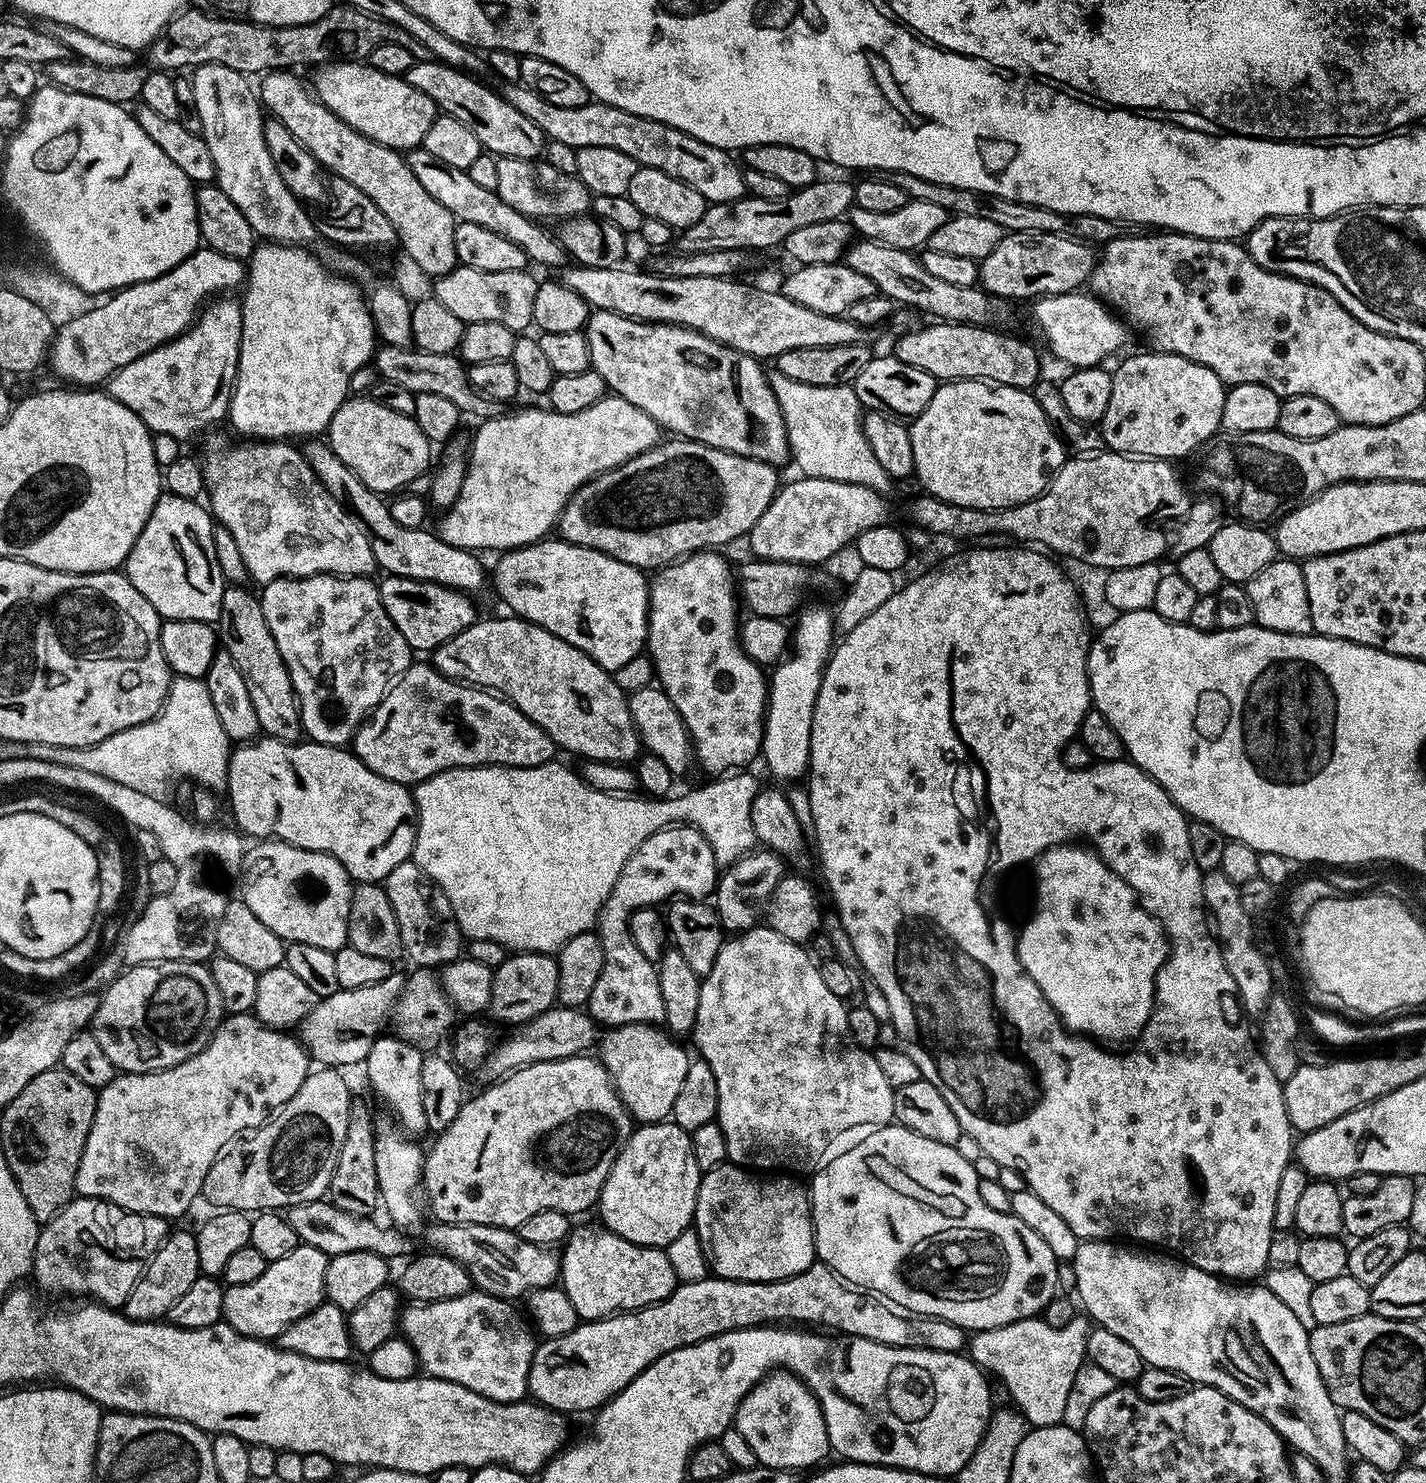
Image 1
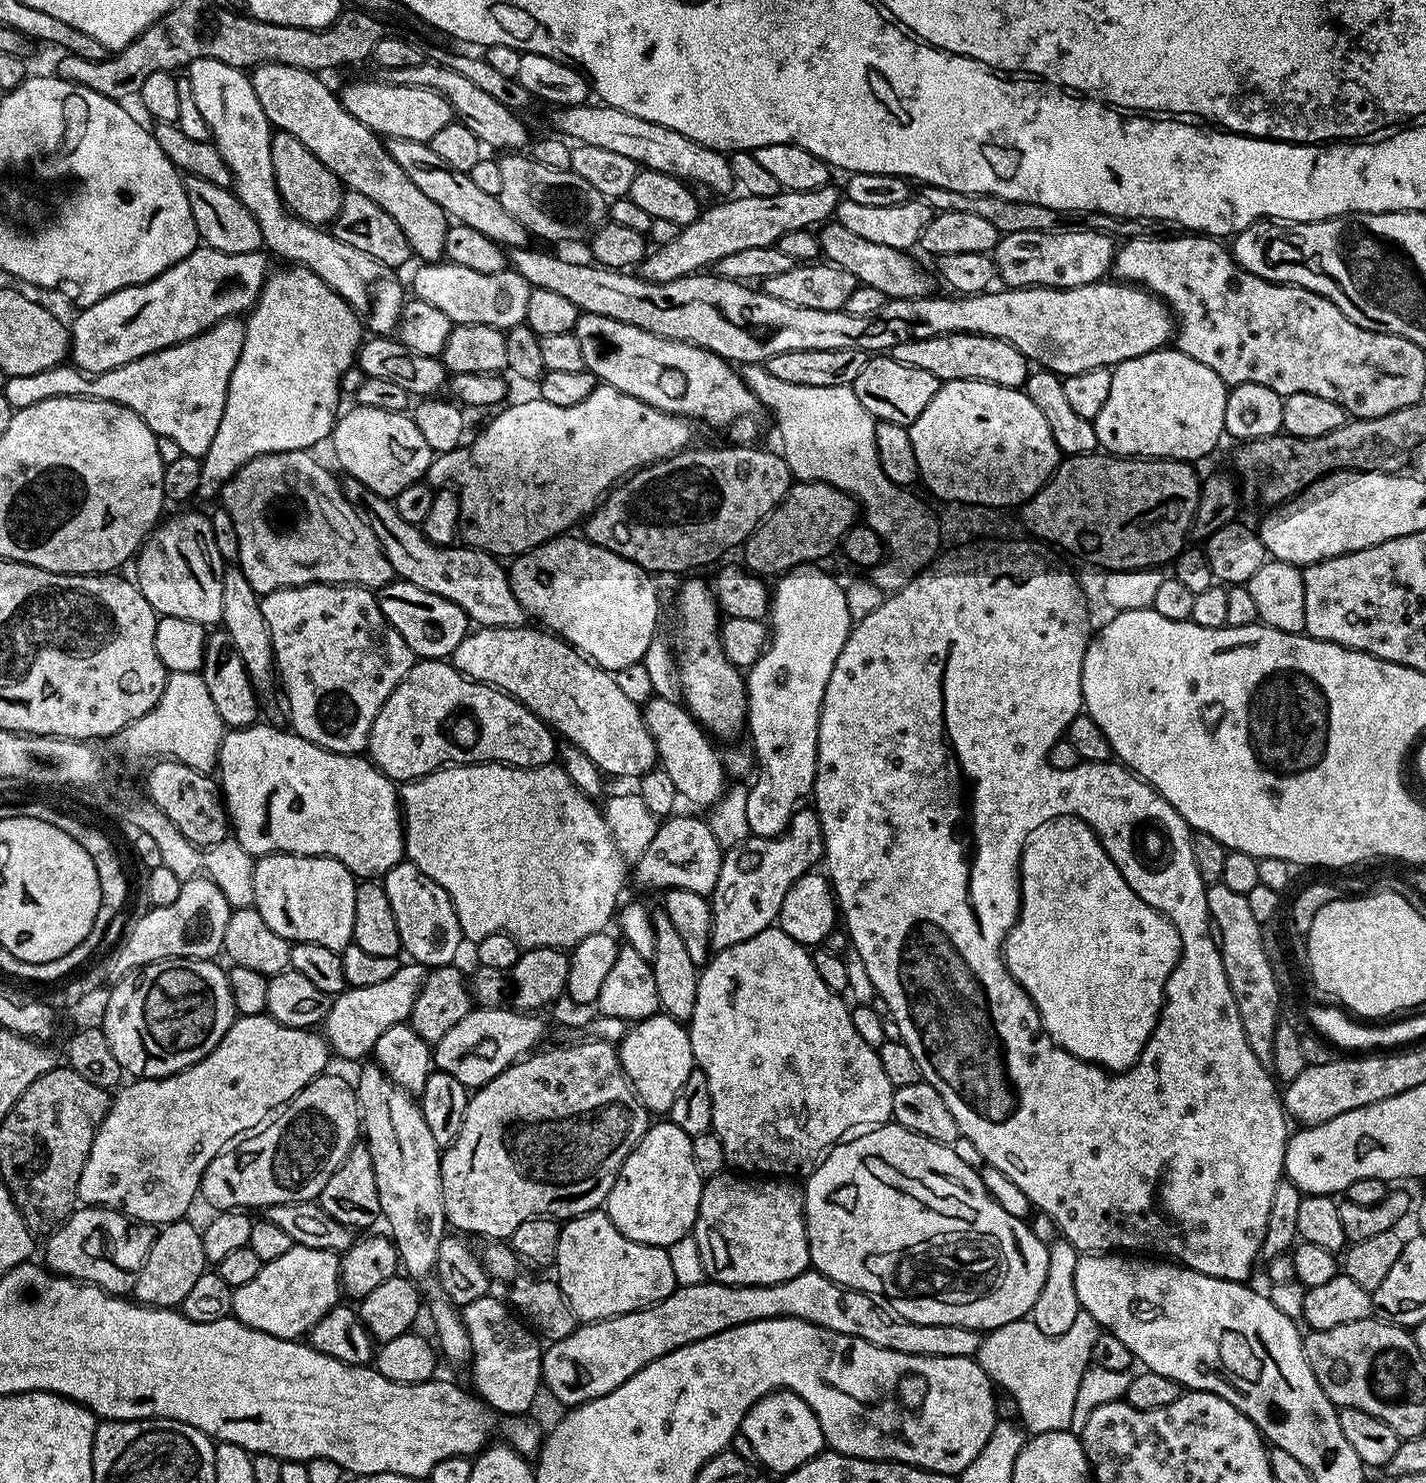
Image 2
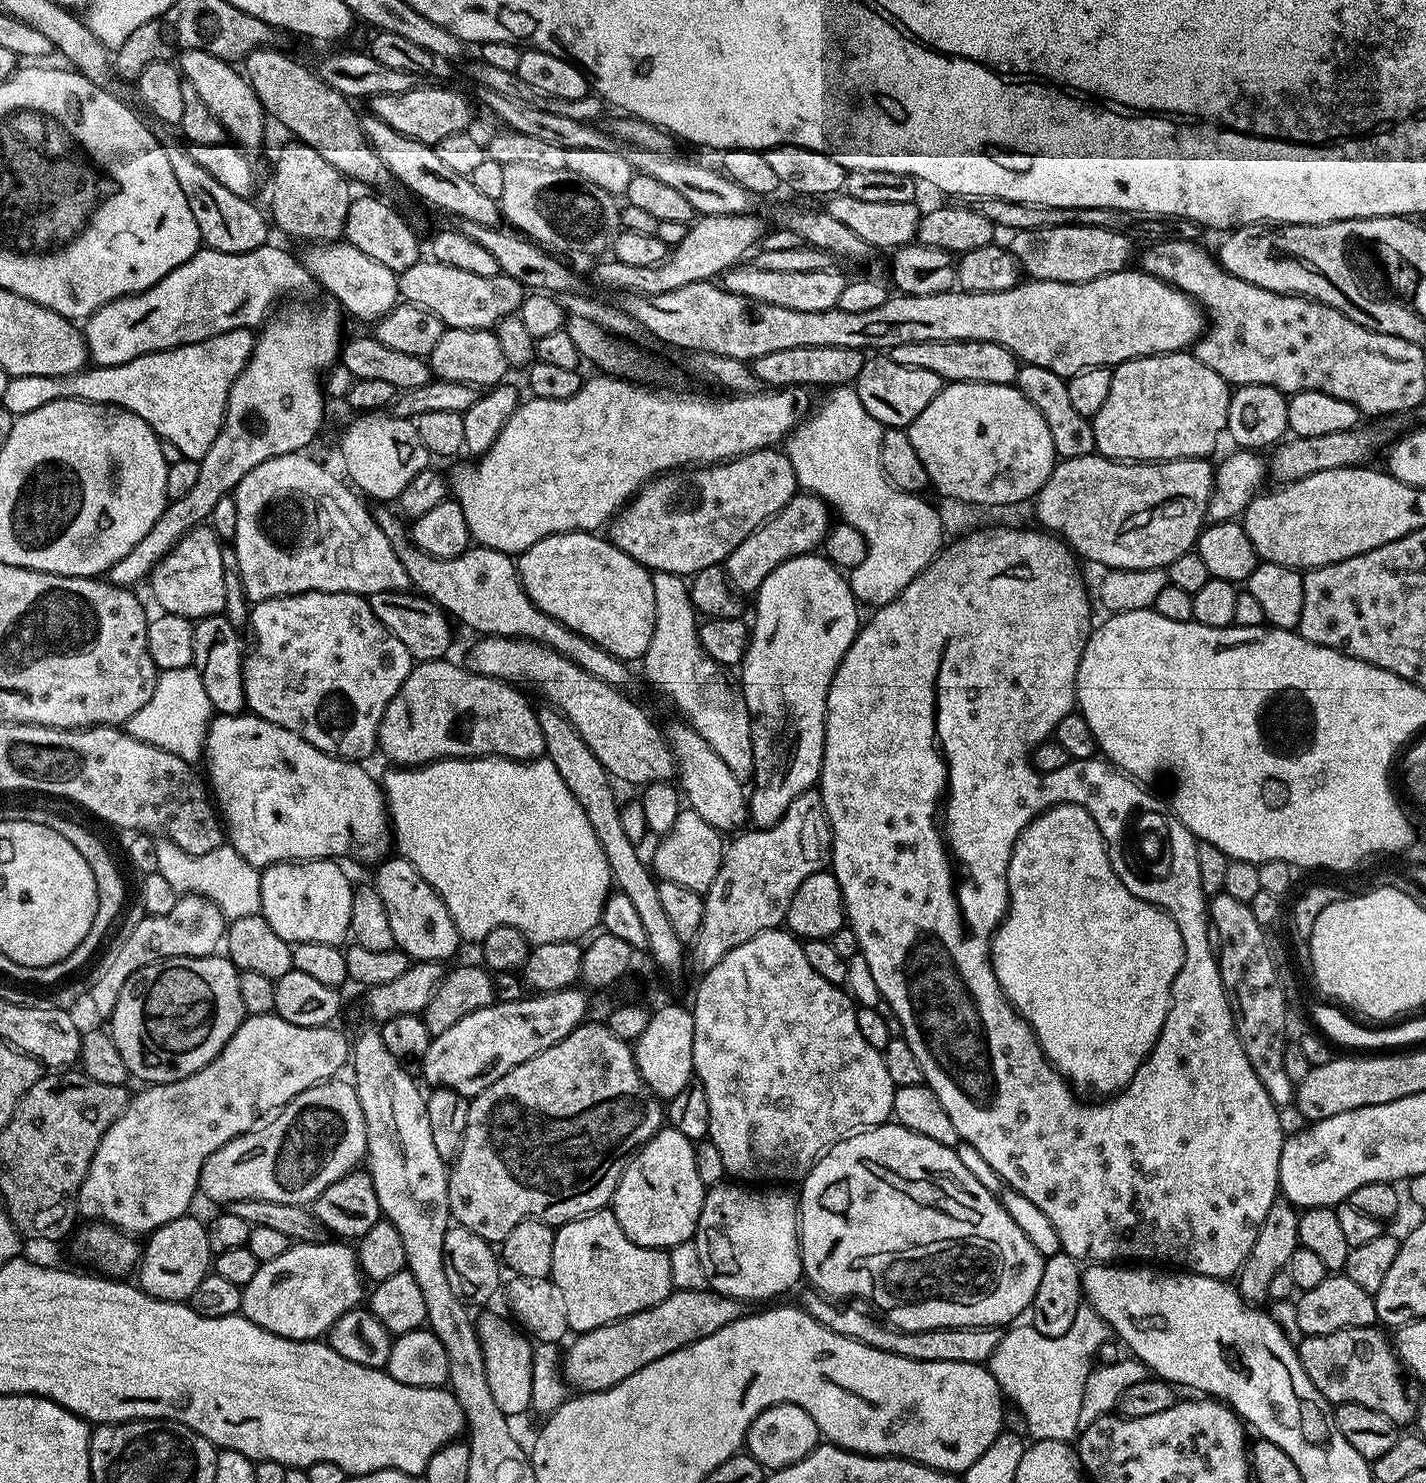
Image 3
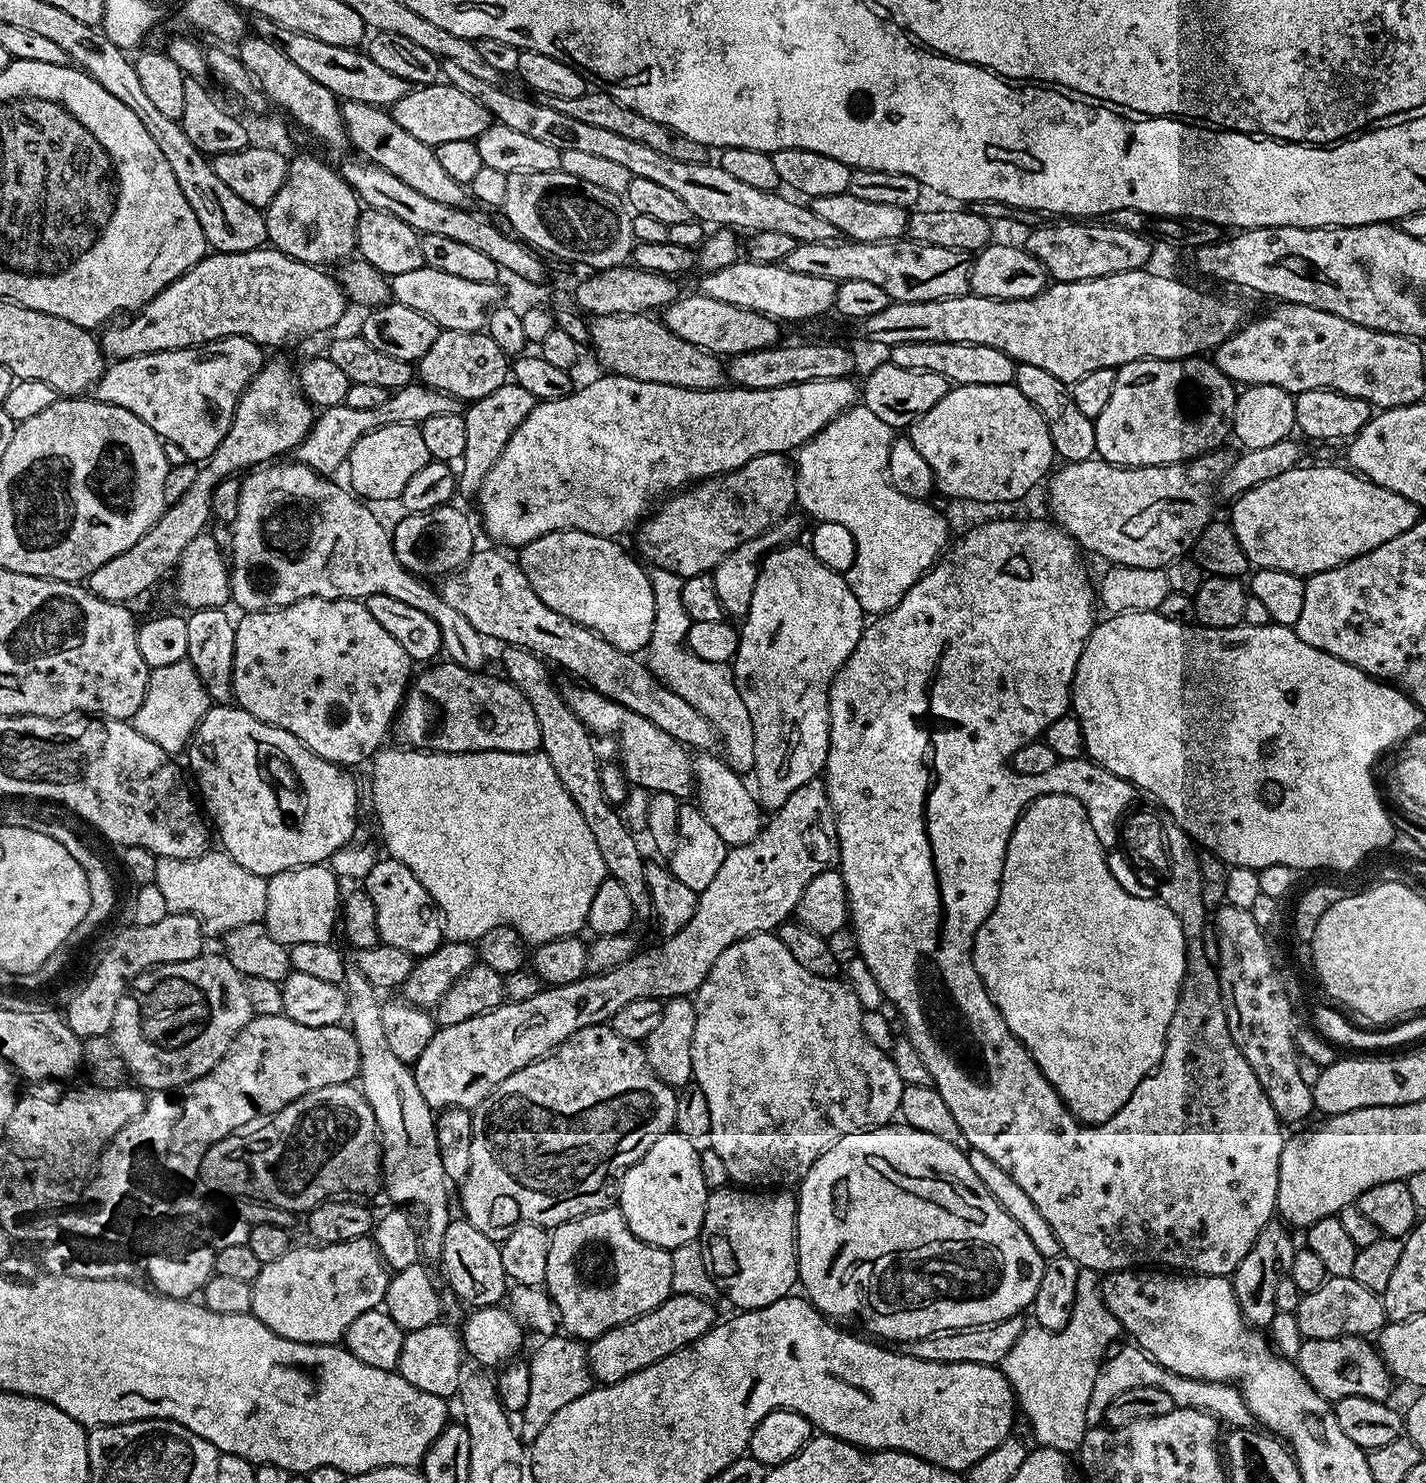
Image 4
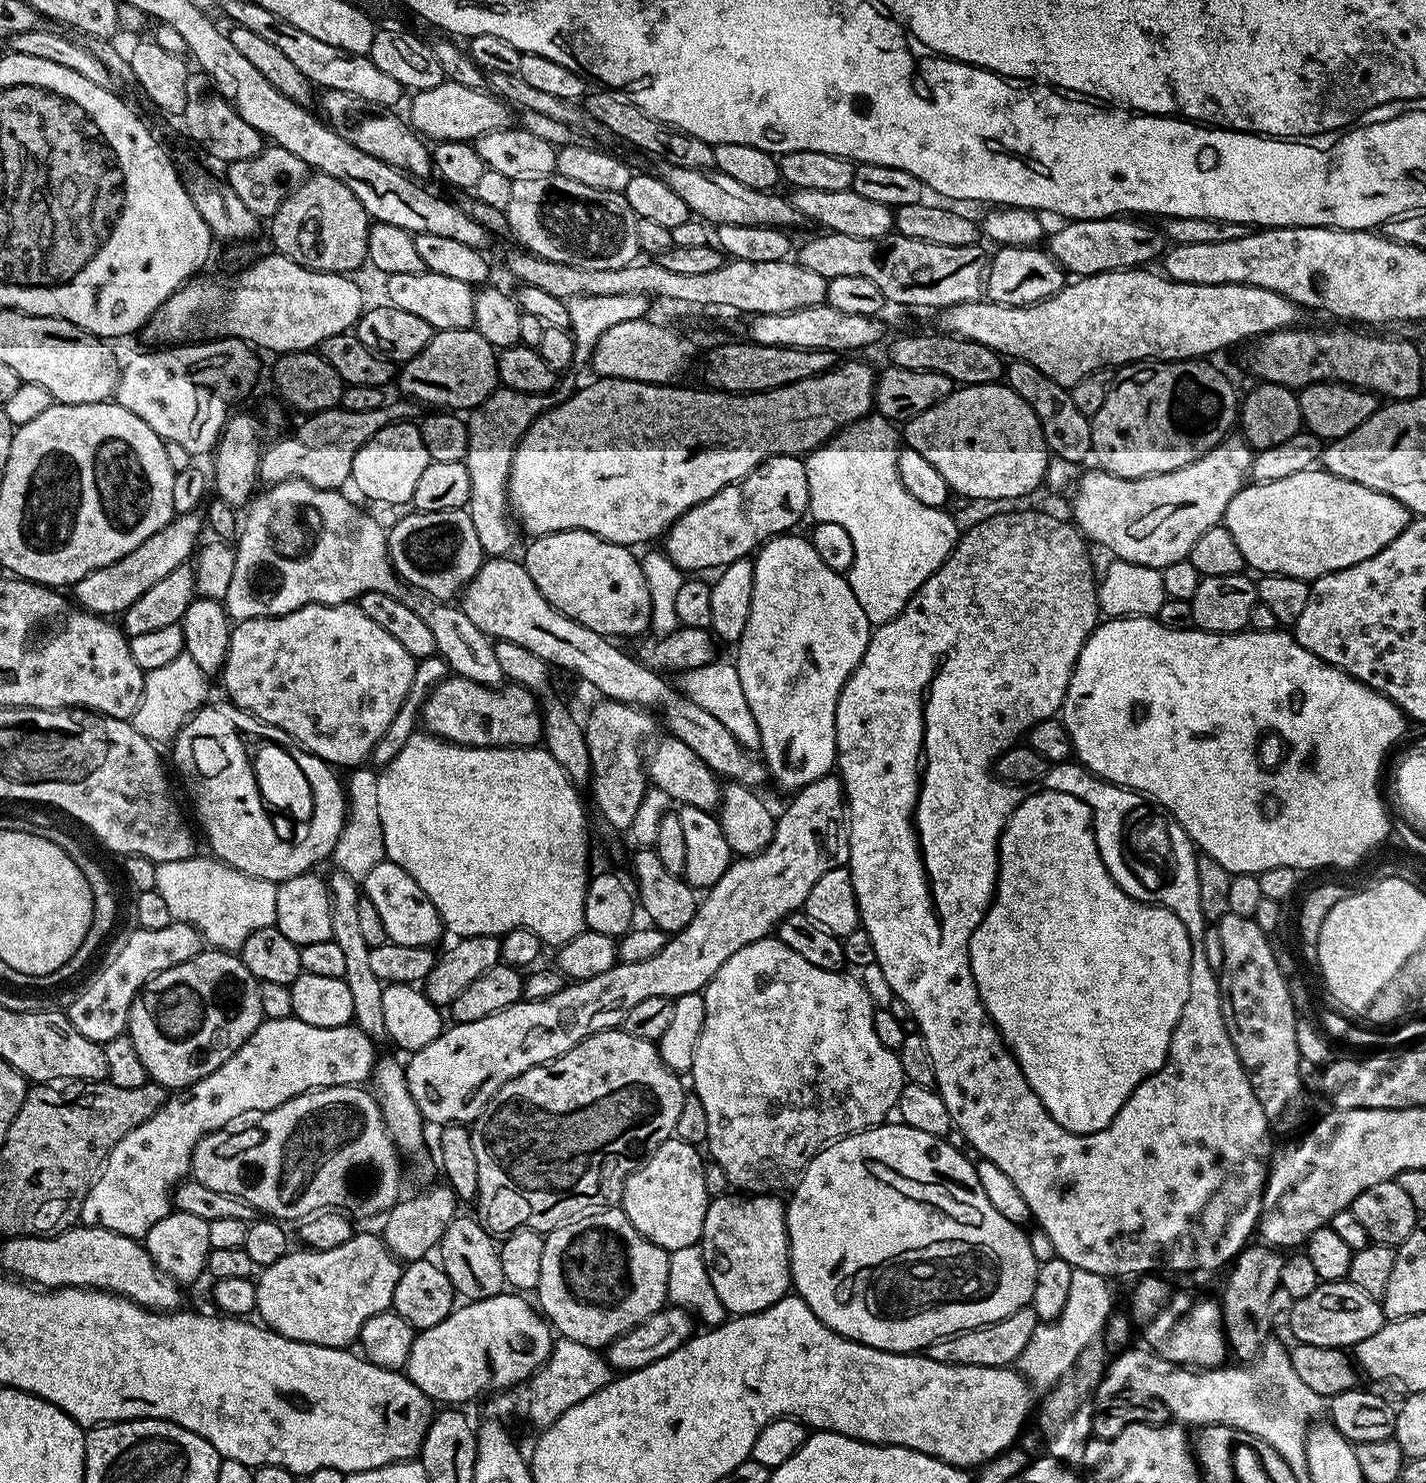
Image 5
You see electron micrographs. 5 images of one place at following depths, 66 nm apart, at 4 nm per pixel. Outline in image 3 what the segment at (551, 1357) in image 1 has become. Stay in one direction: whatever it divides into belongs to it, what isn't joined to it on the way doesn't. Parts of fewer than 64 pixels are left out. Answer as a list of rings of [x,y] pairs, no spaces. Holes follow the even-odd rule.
[[[673,1290],[652,1308],[617,1320],[615,1324],[579,1333],[576,1341],[569,1346],[568,1353],[567,1350],[563,1353],[563,1378],[581,1393],[601,1392],[630,1378],[630,1374],[642,1370],[642,1366],[650,1366],[650,1362],[739,1320],[742,1315],[740,1308],[741,1301],[711,1290]],[[808,1290],[802,1301],[802,1307],[805,1312],[810,1314],[810,1318],[814,1318],[818,1322],[822,1322],[822,1326],[826,1326],[830,1330],[834,1330],[843,1336],[849,1336],[851,1340],[861,1340],[864,1344],[874,1346],[883,1352],[893,1352],[902,1358],[914,1358],[922,1362],[966,1362],[967,1364],[984,1364],[992,1357],[994,1350],[998,1346],[1002,1335],[999,1327],[994,1328],[935,1328],[934,1330],[926,1330],[925,1332],[902,1332],[887,1323],[875,1320],[872,1316],[867,1316],[860,1308],[847,1308],[847,1303],[833,1303],[829,1297],[822,1292]]]

